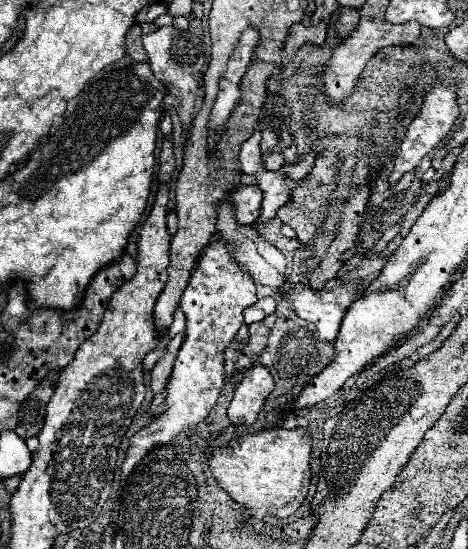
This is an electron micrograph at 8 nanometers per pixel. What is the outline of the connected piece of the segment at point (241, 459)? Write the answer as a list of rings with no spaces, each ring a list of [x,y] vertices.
[[[304,428],[292,430],[258,430],[254,434],[246,432],[238,438],[234,446],[218,446],[210,458],[210,472],[216,484],[230,494],[232,500],[244,504],[246,508],[266,508],[270,514],[278,518],[292,516],[306,498],[310,486],[310,450],[312,450],[312,436]]]

